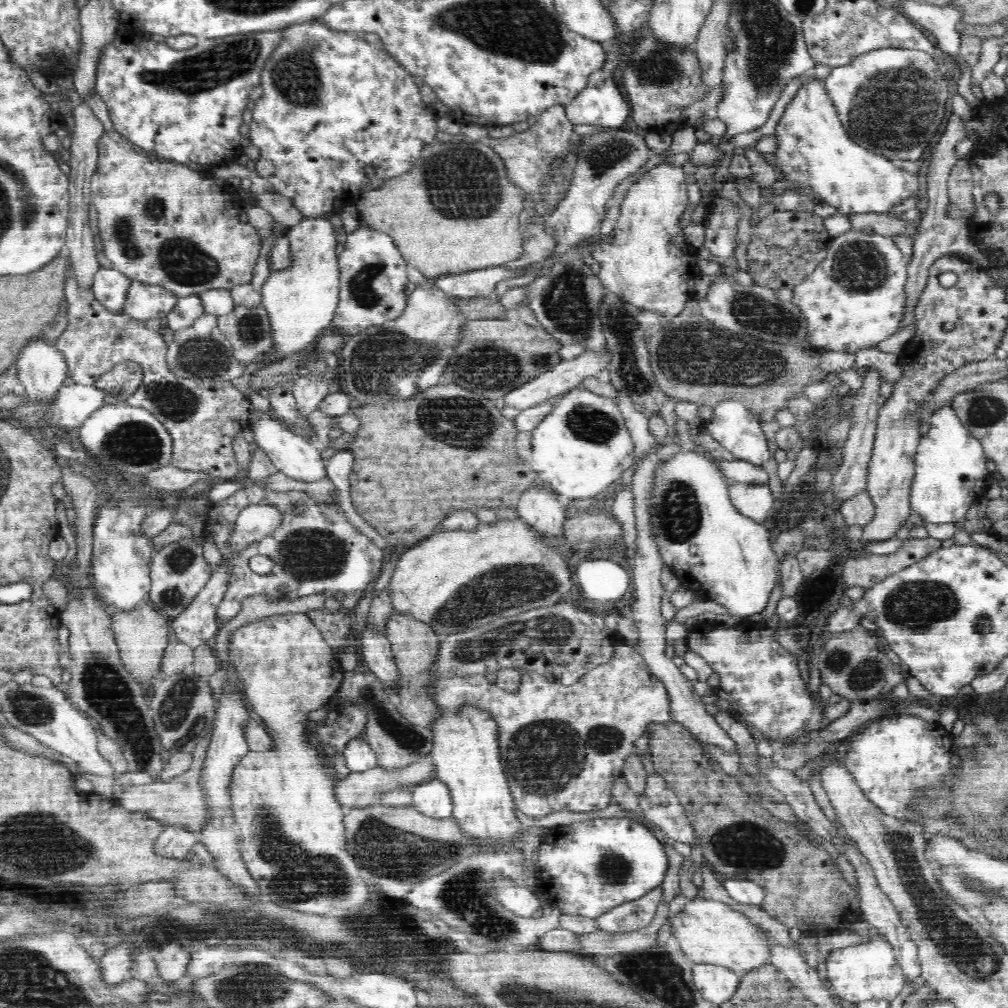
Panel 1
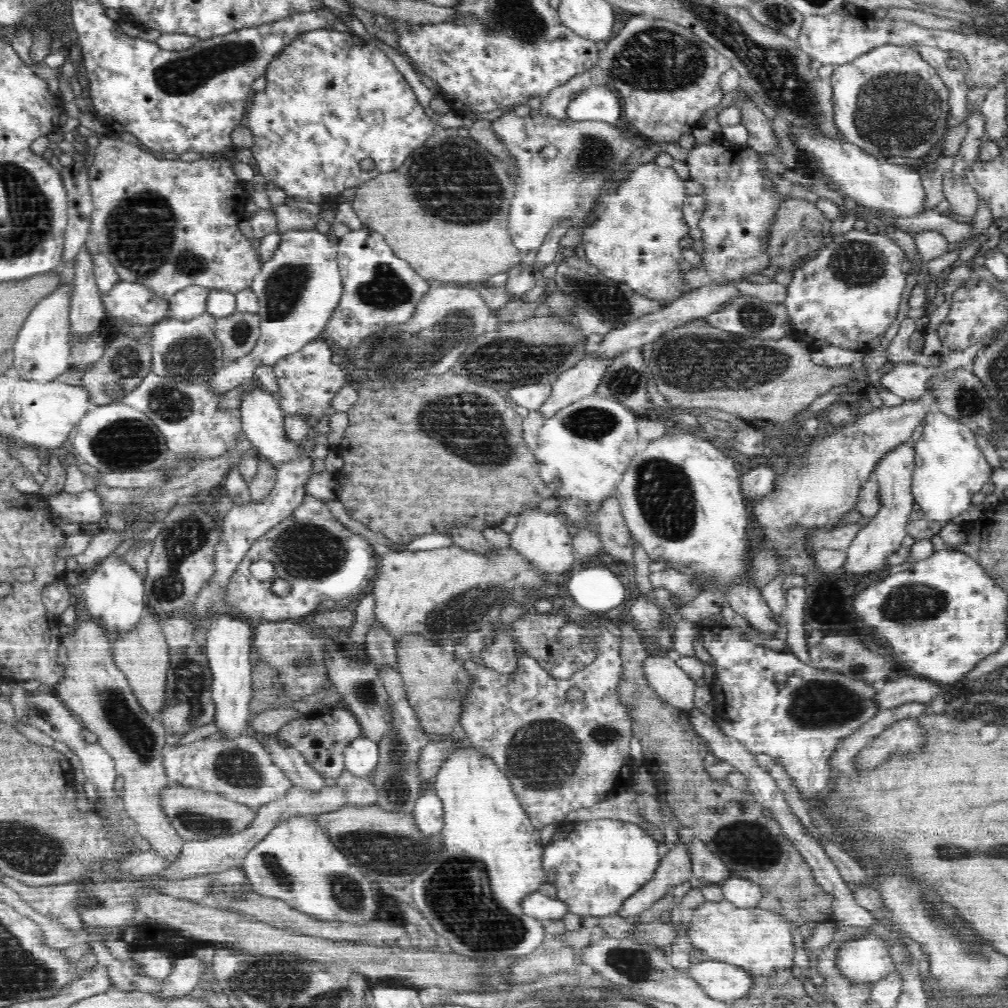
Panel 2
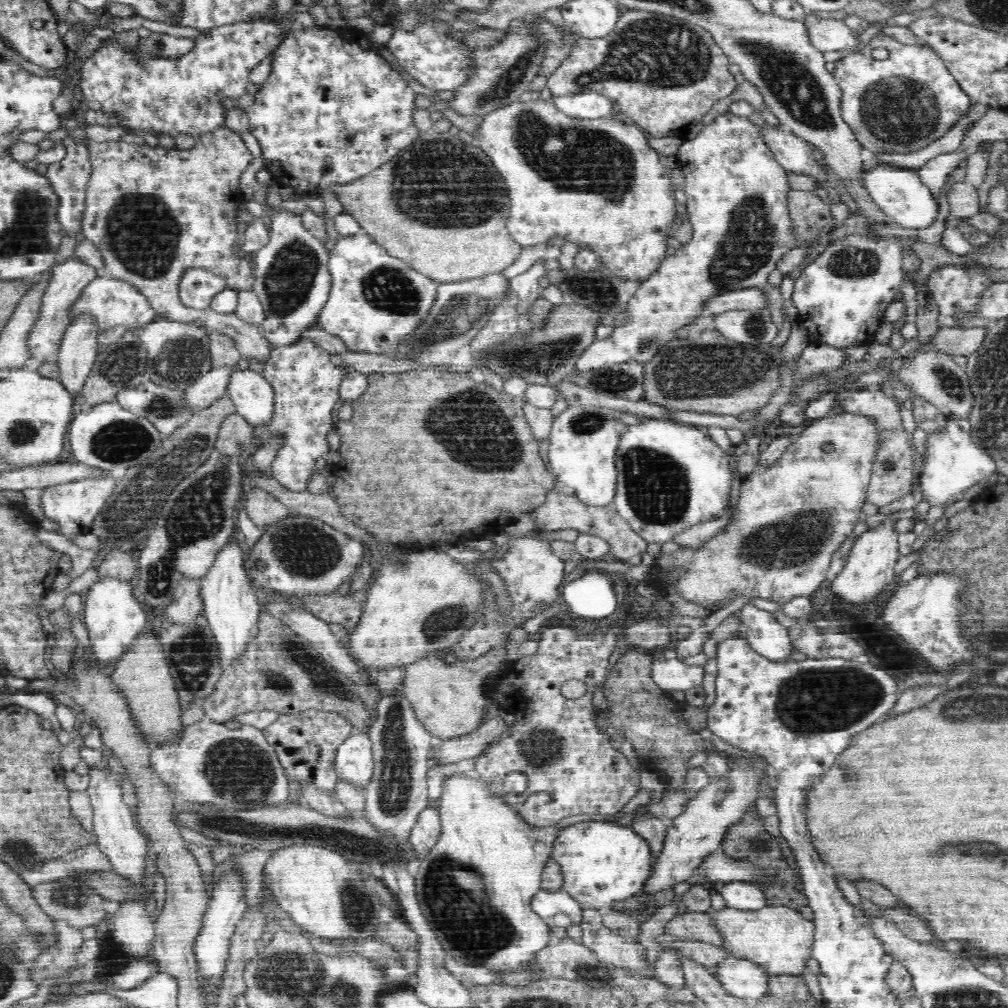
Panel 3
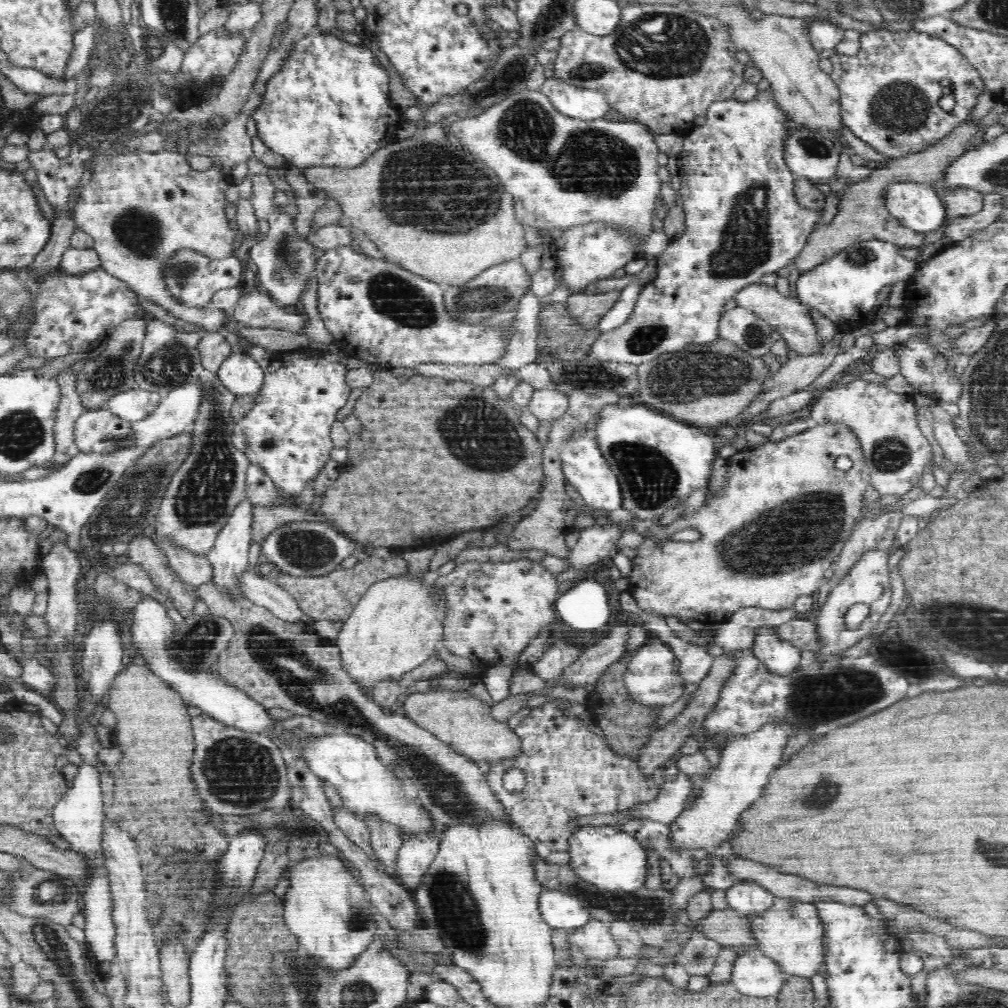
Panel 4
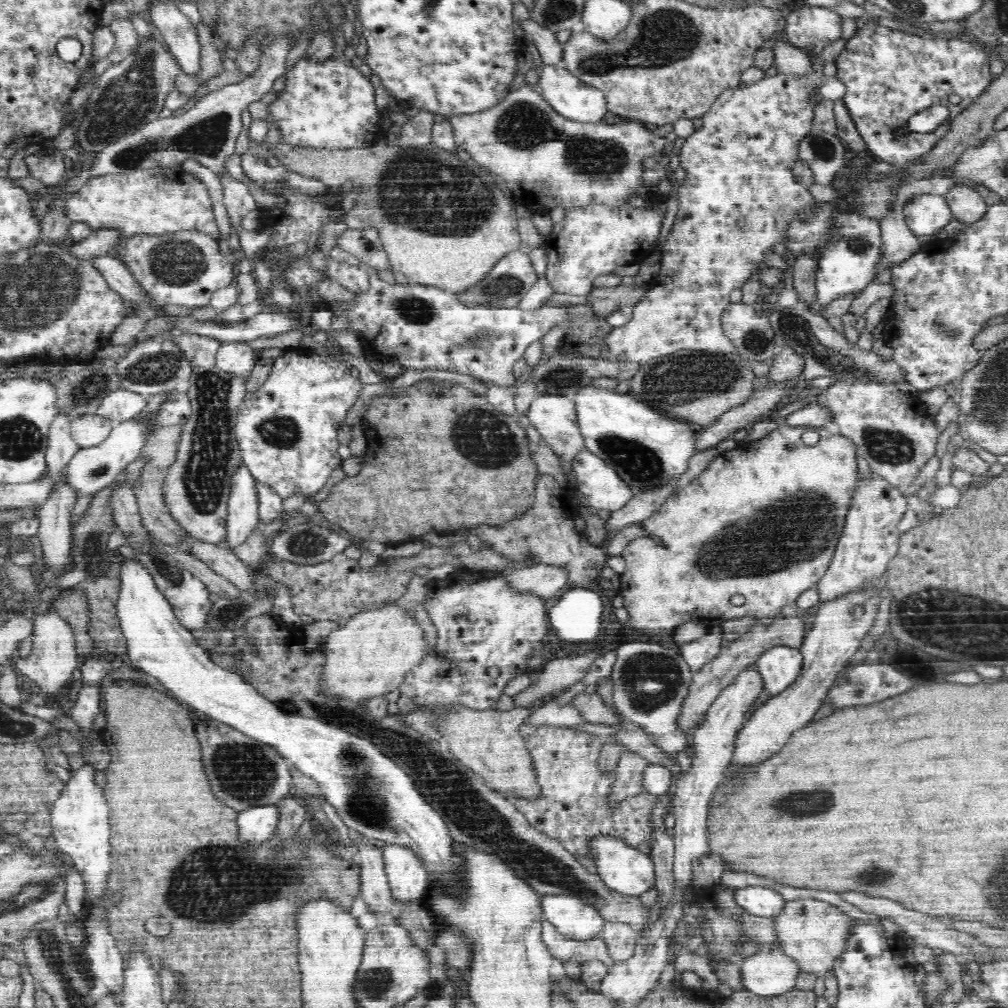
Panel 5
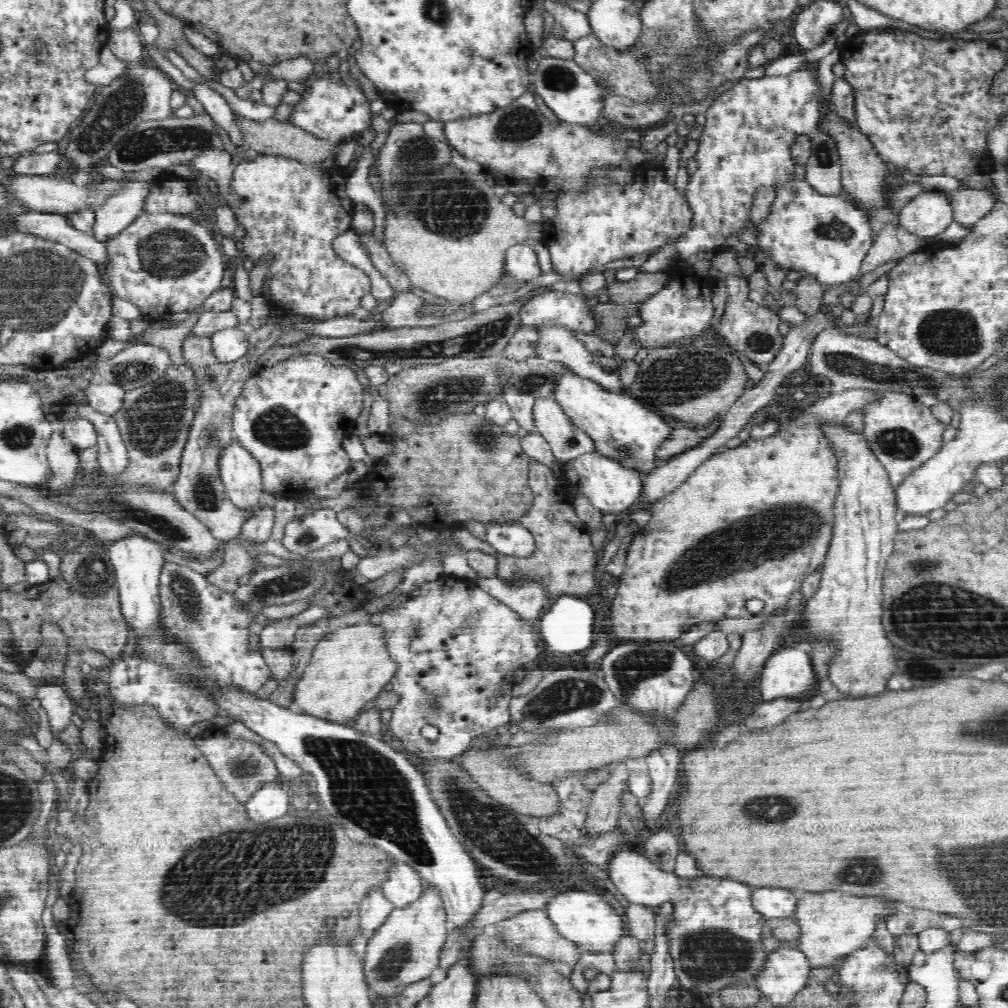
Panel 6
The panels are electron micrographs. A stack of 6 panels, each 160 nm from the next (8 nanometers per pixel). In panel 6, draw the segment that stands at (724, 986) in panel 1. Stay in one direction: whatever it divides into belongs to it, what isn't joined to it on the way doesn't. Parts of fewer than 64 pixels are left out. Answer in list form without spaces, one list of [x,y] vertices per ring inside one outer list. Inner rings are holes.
[[[794,943],[781,944],[769,953],[761,976],[752,984],[775,1006],[785,1007],[811,982],[809,958]]]

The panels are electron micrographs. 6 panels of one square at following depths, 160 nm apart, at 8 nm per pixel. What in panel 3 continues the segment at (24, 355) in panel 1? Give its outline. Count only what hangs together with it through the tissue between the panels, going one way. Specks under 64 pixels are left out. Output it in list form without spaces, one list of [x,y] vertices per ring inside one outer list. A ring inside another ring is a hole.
[[[74,255],[65,262],[59,260],[52,270],[51,279],[44,291],[40,305],[40,314],[36,322],[32,325],[26,344],[29,350],[30,364],[37,366],[44,362],[56,361],[59,353],[61,340],[65,334],[65,330],[70,324],[67,320],[67,310],[71,308],[83,288],[91,280],[97,277],[95,268],[84,264]]]

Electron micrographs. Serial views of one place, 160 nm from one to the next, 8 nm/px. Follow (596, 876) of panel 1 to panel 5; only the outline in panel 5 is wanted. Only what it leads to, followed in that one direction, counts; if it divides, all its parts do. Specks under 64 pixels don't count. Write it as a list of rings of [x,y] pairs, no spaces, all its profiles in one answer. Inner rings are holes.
[[[596,837],[594,840],[590,840],[590,853],[592,853],[590,857],[596,866],[597,875],[608,888],[640,898],[642,894],[656,886],[654,861],[650,855],[642,853],[628,843],[619,842],[618,839],[609,837]]]

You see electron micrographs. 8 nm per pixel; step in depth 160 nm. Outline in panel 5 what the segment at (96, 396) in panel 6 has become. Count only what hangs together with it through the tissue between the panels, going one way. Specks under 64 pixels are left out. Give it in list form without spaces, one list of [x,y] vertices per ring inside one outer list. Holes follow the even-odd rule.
[[[124,388],[112,390],[98,404],[96,414],[108,420],[129,421],[146,408],[146,396]]]

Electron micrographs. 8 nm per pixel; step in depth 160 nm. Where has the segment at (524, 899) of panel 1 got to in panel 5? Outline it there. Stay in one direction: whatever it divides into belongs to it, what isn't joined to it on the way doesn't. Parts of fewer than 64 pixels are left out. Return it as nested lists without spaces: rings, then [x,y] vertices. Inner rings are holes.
[[[543,895],[541,899],[543,916],[563,936],[573,940],[598,939],[605,928],[605,919],[600,909],[590,905],[580,896]]]

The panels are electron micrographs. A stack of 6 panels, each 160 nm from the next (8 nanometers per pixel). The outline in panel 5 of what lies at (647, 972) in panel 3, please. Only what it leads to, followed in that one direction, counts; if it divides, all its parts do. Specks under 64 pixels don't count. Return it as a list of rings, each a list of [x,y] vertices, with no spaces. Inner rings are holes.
[[[545,918],[542,920],[542,933],[542,941],[554,959],[562,962],[574,961],[579,964],[598,960],[608,966],[608,970],[616,964],[609,956],[607,945],[600,937],[588,942],[573,940],[568,936],[560,935],[554,925]]]

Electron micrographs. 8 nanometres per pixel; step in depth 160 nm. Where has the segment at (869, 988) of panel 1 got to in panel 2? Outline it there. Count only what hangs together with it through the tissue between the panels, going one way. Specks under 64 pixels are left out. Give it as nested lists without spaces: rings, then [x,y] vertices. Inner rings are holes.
[[[860,936],[845,945],[839,957],[839,966],[846,978],[851,978],[853,982],[872,982],[872,986],[897,971],[894,960],[888,955],[887,945],[874,936]]]

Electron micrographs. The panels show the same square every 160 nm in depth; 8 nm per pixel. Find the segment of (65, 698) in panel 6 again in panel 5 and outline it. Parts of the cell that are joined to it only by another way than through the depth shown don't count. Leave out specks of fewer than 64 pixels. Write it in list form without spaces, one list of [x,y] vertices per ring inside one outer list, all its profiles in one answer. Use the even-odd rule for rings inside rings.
[[[54,607],[49,612],[32,616],[33,634],[32,649],[30,655],[26,658],[20,658],[15,664],[22,672],[23,676],[34,680],[40,687],[41,695],[47,699],[59,697],[59,694],[68,686],[70,677],[74,674],[74,670],[78,668],[80,661],[76,655],[76,641],[74,641],[74,631],[64,618],[60,617],[58,609]]]

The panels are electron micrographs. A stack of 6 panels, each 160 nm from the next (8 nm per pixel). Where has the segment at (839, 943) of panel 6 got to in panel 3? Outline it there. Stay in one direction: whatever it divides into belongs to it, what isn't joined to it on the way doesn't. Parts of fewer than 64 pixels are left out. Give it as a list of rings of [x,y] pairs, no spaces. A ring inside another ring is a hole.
[[[788,905],[766,906],[760,910],[738,910],[727,906],[711,910],[708,915],[722,937],[722,948],[727,955],[757,962],[768,976],[800,974],[806,960],[812,957],[815,924],[802,918],[800,911],[792,910]]]

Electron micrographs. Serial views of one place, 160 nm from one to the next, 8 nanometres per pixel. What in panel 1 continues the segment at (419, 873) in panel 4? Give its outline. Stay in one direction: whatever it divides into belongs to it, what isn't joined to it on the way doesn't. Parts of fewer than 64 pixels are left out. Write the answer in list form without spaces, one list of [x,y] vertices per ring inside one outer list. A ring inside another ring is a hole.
[[[436,778],[424,780],[411,786],[413,806],[423,815],[432,819],[445,819],[451,817],[454,803],[451,802],[450,790],[446,784]]]

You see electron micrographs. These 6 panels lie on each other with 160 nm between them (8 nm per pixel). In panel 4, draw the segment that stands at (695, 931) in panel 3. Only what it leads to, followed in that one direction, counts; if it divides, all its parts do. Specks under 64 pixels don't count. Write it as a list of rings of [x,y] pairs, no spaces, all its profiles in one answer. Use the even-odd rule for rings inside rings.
[[[732,908],[713,910],[708,916],[699,920],[695,926],[700,929],[699,932],[705,938],[722,947],[733,946],[738,954],[758,944],[752,937],[748,915],[742,915]]]

